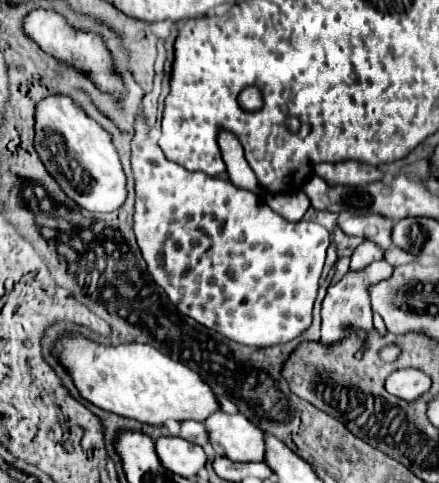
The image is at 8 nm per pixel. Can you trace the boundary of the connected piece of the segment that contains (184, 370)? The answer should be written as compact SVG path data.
M75 335L75 337L59 339L55 345L55 355L67 367L77 389L81 391L81 395L87 401L91 401L93 405L97 405L105 411L135 419L139 423L165 425L169 419L173 419L173 421L189 421L189 419L205 421L213 411L221 409L213 389L205 381L201 381L201 377L193 369L189 369L187 365L183 365L179 361L173 361L171 357L163 355L161 351L157 351L151 345L127 343L127 345L111 347L111 345L97 345L81 335Z

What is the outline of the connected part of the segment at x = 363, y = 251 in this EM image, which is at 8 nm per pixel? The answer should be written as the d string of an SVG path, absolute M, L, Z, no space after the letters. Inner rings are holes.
M365 239L351 255L351 269L363 269L365 265L373 263L375 259L383 259L383 251L377 249L375 243L369 243L369 239Z

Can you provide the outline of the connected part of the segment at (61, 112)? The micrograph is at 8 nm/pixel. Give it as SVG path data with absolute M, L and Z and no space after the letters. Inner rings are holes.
M49 95L35 107L35 141L33 147L63 193L79 207L97 213L117 211L127 199L127 177L113 147L111 133L107 133L95 119L91 119L71 97Z

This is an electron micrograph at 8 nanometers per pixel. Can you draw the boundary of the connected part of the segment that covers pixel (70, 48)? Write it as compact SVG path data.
M33 11L27 21L25 21L25 29L27 33L47 51L53 53L55 57L67 61L67 63L75 63L79 69L91 73L91 79L107 93L123 93L123 85L117 81L117 77L111 73L111 61L109 61L109 51L103 47L101 39L95 35L87 35L87 33L73 33L67 23L51 11Z

